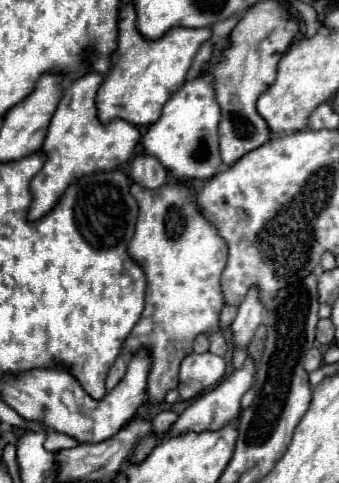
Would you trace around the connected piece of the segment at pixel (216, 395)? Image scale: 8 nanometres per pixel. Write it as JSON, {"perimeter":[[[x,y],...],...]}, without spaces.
{"perimeter":[[[247,358],[241,370],[235,370],[235,372],[233,372],[229,378],[225,378],[219,386],[215,386],[213,390],[209,390],[209,392],[205,392],[203,396],[199,396],[199,398],[179,416],[179,420],[165,432],[165,438],[181,436],[181,434],[185,434],[185,432],[221,430],[225,424],[237,420],[239,414],[241,414],[241,396],[251,388],[251,384],[253,384],[253,374],[255,374],[253,360]]]}

